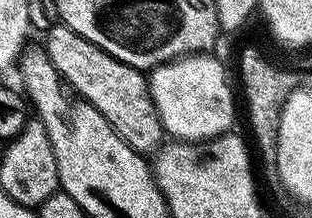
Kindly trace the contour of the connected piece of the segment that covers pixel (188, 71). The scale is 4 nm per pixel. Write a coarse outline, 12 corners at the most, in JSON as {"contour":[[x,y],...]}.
{"contour":[[193,54],[149,73],[161,129],[207,142],[233,126],[223,64]]}

